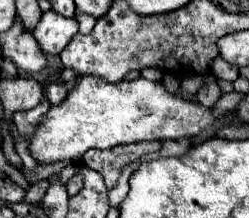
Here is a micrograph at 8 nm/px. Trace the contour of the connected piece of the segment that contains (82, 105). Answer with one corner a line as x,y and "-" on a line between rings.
86,75
84,79
78,77
78,83
68,97
60,105
50,107
50,111
42,117
42,127
38,127
38,133
30,143
34,149
30,151
38,163
78,163
88,149
196,137
220,119
222,117
218,117
212,107
202,107
198,101
174,95
166,91
162,83
154,83
144,77
122,83
106,83

